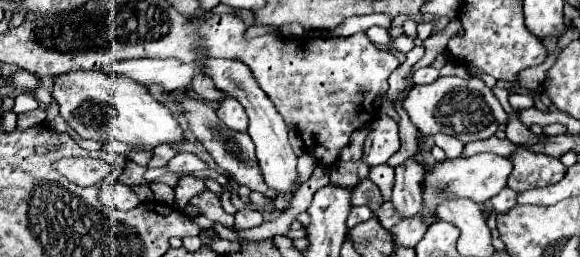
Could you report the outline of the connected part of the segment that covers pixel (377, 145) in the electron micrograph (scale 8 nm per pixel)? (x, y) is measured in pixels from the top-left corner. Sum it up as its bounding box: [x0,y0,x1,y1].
[363,116,401,166]

